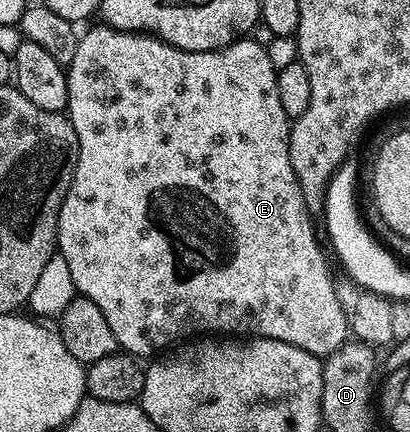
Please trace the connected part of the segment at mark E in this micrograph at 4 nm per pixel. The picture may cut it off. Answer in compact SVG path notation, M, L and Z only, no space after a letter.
M103 23L97 26L79 34L74 59L66 66L66 116L78 135L78 163L58 215L56 243L59 257L66 259L70 266L77 294L98 306L98 311L106 315L106 323L110 323L110 331L114 331L117 346L137 359L151 358L173 343L212 334L269 337L302 347L302 351L310 351L310 355L321 359L338 351L350 337L348 313L345 302L343 305L336 294L328 261L312 230L313 214L304 201L300 180L290 163L290 118L282 111L282 101L278 99L277 71L267 48L257 41L241 39L224 49L182 51L151 33L127 33Z

